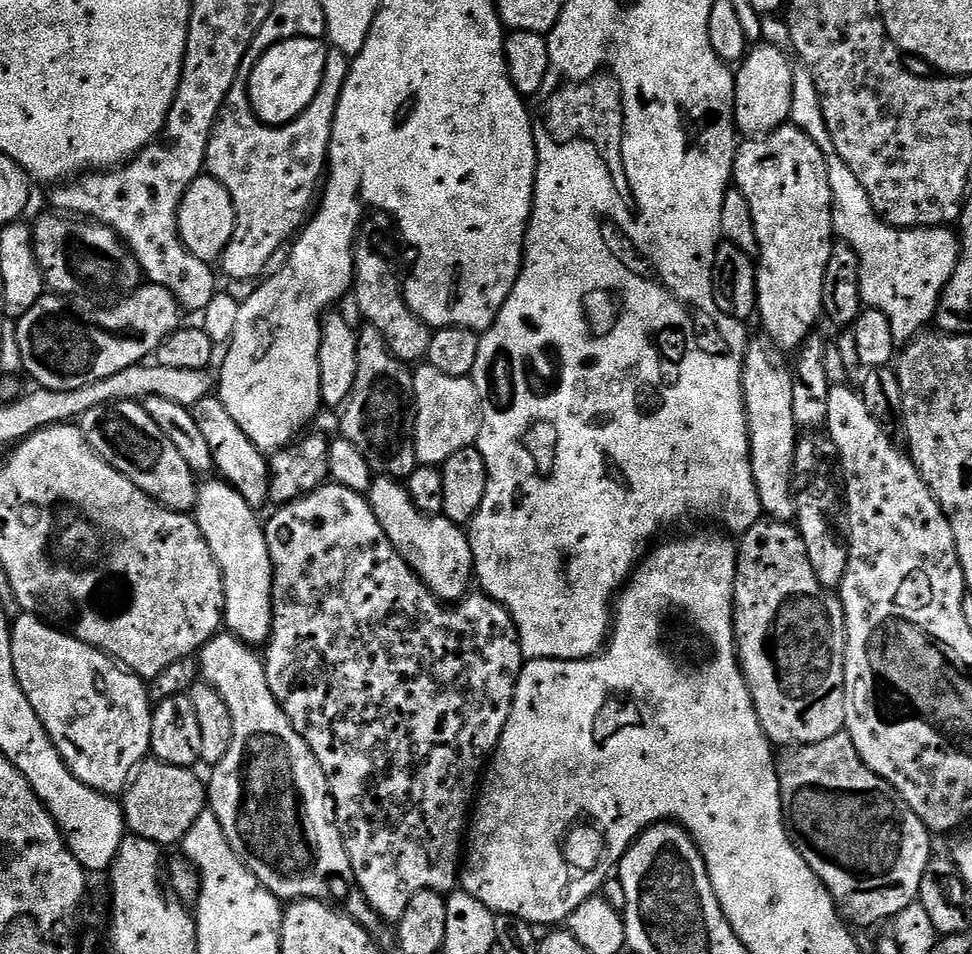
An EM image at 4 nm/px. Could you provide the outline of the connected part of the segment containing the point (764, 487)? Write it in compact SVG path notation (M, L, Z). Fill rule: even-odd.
M759 339L749 343L742 370L742 394L754 486L758 488L761 513L767 519L792 522L798 511L798 500L792 497L792 471L796 472L798 468L798 429L794 422L792 397L793 373L789 365L788 368L784 365L785 357L767 339Z

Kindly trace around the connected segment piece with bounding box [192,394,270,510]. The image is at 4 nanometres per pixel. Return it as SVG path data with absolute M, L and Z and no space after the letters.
M210 394L202 402L194 405L192 413L194 414L194 422L198 422L207 444L210 445L215 471L219 473L225 484L238 490L238 494L242 494L242 498L246 498L246 502L251 508L263 509L263 504L269 503L269 457L261 452L258 446L254 446L254 442L250 442L250 438L246 438L246 434L242 434L238 422L234 422L234 418L230 418L230 410L226 410L219 395Z

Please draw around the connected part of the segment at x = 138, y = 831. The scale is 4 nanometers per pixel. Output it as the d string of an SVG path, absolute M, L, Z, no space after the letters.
M155 758L145 759L122 796L127 831L161 846L179 845L184 835L209 807L205 781L192 768L170 766Z

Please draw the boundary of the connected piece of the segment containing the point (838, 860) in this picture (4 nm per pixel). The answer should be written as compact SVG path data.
M847 731L826 738L826 742L788 746L781 752L784 753L779 753L776 773L784 827L798 854L806 858L806 866L818 874L832 895L845 921L852 926L880 924L902 914L906 906L917 903L922 874L926 874L926 866L934 858L933 837L907 802L882 777L874 774L874 770L864 765Z

